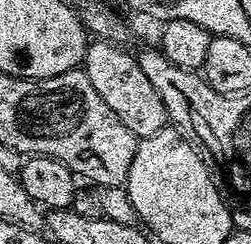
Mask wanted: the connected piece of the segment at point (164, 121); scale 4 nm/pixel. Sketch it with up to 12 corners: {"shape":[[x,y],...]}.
{"shape":[[89,43],[82,71],[138,138],[169,123],[158,90],[119,43]]}

